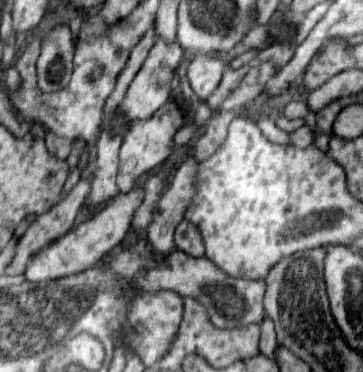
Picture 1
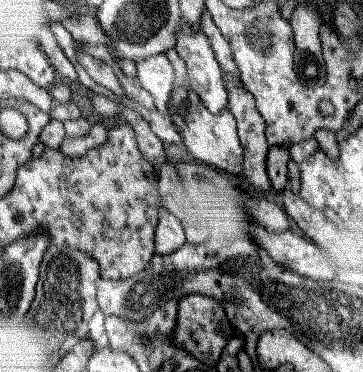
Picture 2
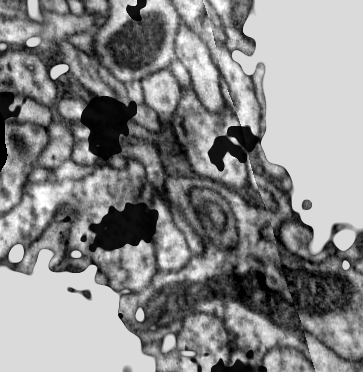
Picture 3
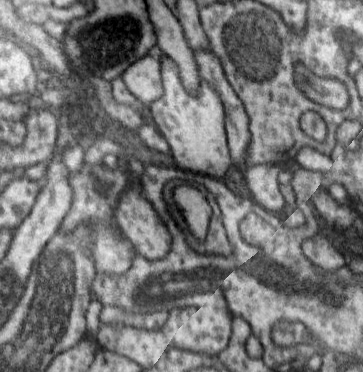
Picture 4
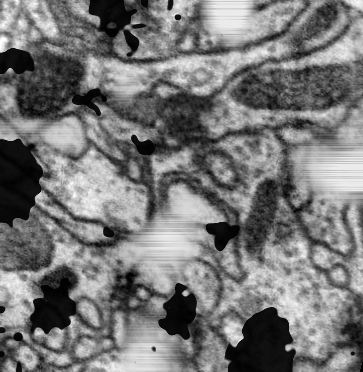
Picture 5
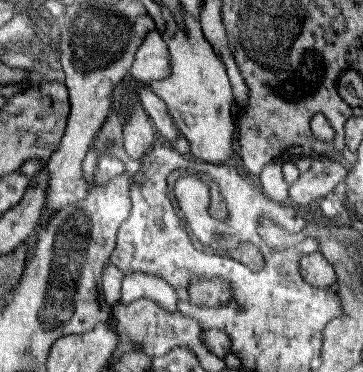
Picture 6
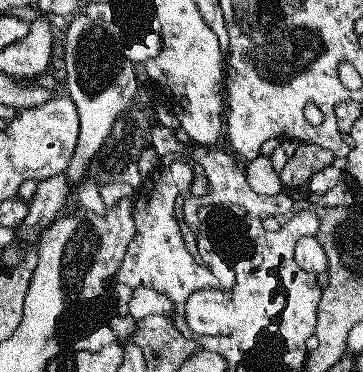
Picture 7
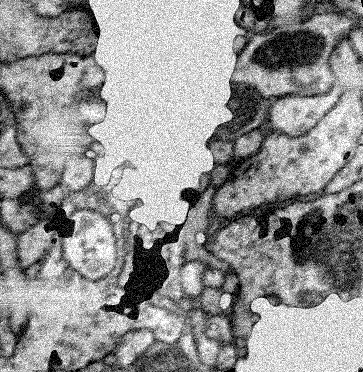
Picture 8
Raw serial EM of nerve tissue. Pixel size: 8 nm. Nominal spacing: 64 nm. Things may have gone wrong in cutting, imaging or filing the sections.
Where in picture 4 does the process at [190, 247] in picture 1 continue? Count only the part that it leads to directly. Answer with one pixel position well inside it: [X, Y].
[137, 217]

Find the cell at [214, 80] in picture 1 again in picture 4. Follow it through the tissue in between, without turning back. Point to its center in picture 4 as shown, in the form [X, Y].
[143, 80]

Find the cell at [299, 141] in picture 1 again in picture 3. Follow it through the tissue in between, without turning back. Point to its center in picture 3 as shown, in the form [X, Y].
[59, 150]

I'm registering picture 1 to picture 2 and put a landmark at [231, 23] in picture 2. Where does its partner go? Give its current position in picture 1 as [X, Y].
[131, 23]

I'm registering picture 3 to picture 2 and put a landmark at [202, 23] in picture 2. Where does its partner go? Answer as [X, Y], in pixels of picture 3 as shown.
[208, 42]

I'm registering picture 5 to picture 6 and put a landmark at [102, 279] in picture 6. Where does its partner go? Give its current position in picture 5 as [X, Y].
[287, 126]

